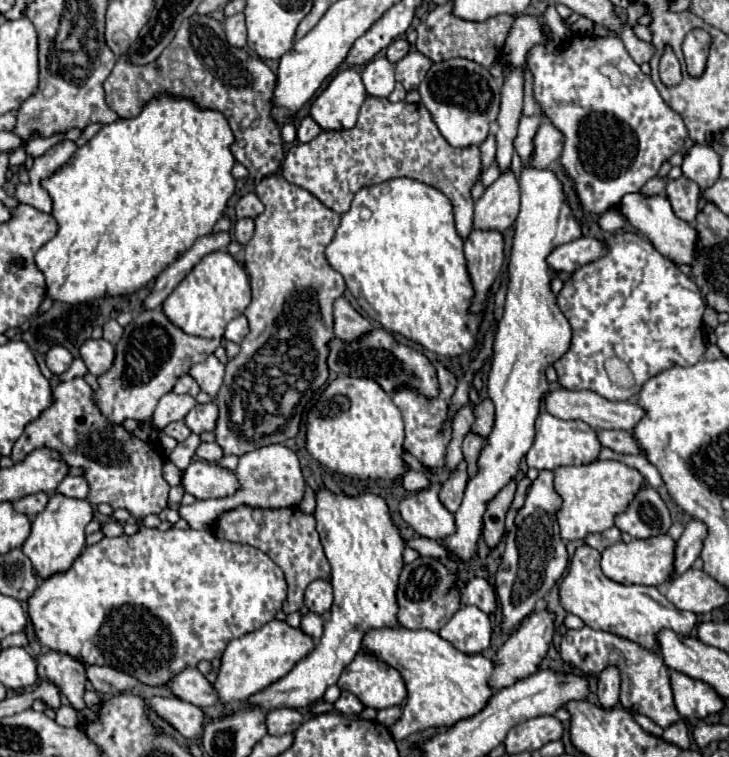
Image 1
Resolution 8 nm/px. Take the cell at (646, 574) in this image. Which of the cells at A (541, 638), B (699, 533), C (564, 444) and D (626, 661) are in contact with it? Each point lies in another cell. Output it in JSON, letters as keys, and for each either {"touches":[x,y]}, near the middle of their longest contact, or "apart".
{"A":"apart","B":{"touches":[674,558]},"C":"apart","D":"apart"}

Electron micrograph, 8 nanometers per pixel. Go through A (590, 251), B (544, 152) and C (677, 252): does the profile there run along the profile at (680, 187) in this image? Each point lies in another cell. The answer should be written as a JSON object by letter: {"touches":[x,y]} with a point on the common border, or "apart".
{"A":"apart","B":"apart","C":{"touches":[675,213]}}

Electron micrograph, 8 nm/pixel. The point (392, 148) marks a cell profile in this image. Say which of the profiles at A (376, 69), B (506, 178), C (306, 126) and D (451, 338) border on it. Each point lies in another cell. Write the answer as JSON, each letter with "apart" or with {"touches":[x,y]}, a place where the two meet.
{"A":{"touches":[377,96]},"B":{"touches":[473,215]},"C":{"touches":[311,139]},"D":{"touches":[418,181]}}

